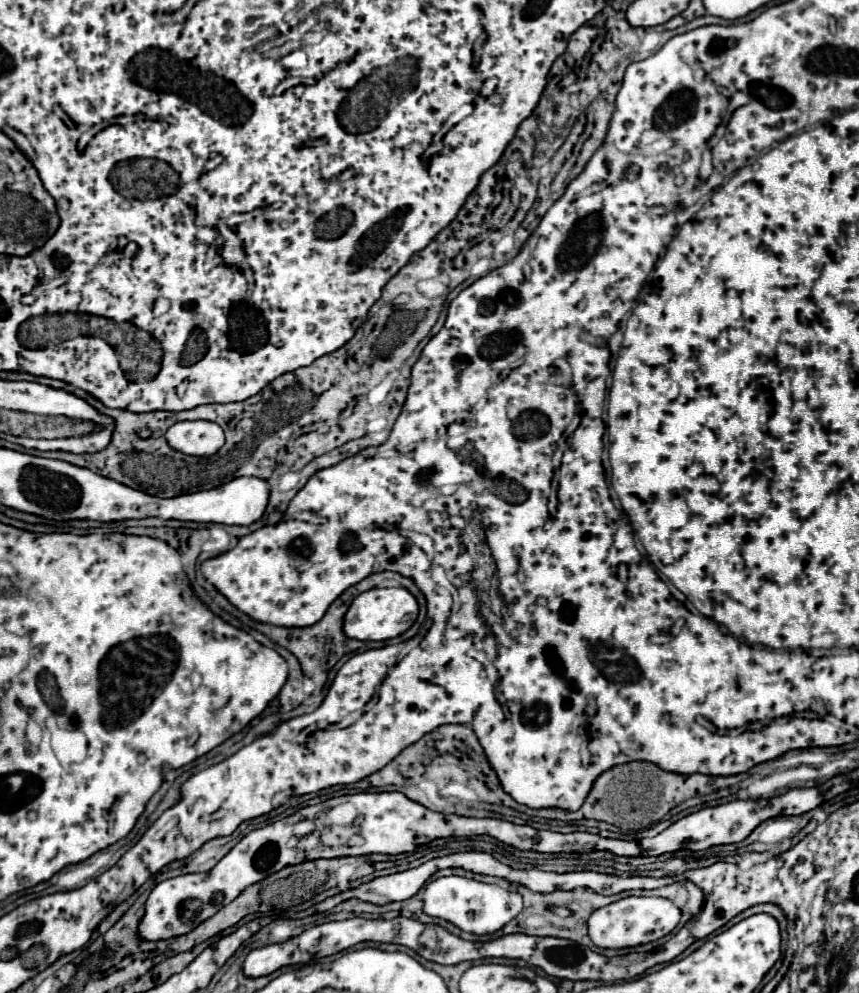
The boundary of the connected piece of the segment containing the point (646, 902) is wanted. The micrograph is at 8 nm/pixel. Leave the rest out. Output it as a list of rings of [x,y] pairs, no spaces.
[[[625,897],[601,909],[595,909],[587,921],[589,939],[601,949],[637,947],[649,941],[657,941],[671,933],[681,919],[679,909],[663,897]]]

